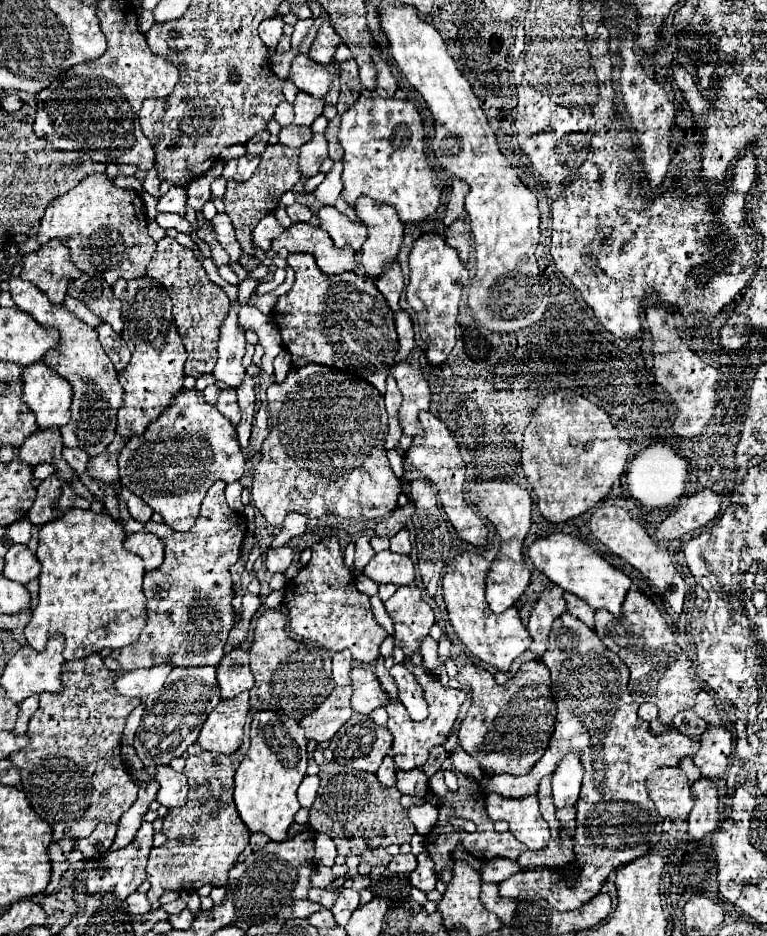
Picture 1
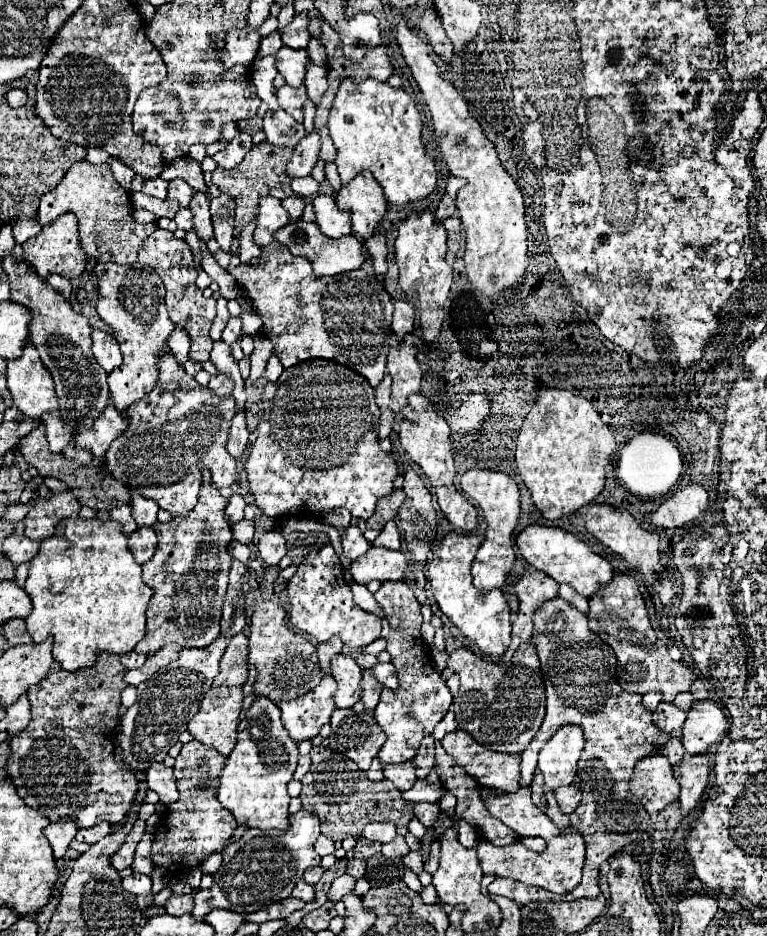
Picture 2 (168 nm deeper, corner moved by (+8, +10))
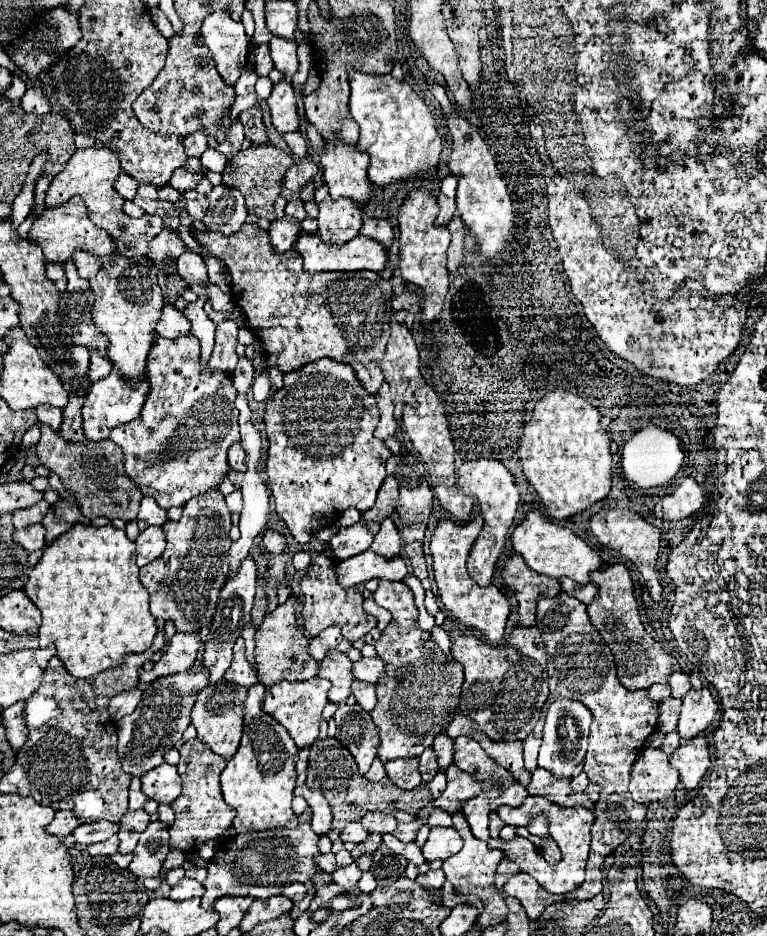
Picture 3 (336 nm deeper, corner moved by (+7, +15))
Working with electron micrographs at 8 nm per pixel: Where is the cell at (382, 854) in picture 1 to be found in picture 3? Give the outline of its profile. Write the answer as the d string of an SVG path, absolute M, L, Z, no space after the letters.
M369 834L369 838L365 840L365 842L361 842L361 844L357 844L355 848L353 848L353 856L357 858L357 856L361 856L363 852L375 852L377 848L379 848L379 842L381 842L381 838L379 838L379 834Z

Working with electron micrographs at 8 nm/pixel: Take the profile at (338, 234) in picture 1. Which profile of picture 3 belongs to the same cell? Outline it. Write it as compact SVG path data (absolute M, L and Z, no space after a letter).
M319 186L315 190L315 200L319 204L317 220L319 220L319 236L323 238L323 242L345 244L359 234L363 214L353 200L349 198L331 200L325 186Z

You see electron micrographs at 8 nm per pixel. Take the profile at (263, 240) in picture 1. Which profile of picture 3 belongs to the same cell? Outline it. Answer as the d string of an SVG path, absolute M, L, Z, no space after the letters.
M283 216L283 218L277 218L271 222L269 226L269 236L271 236L271 246L277 250L277 252L285 252L285 250L291 250L297 236L301 232L301 226L299 226L299 220L291 218L291 216Z

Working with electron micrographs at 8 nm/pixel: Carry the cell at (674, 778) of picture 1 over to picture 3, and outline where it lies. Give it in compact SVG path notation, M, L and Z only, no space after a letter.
M645 748L631 770L629 792L635 802L649 804L667 798L679 784L679 774L669 764L669 756L659 748Z

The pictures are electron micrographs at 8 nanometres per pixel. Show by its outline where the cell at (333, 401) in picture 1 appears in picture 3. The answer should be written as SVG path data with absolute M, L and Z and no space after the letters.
M321 358L317 362L305 364L299 370L287 372L283 382L285 386L275 390L267 400L265 426L269 450L265 460L265 474L267 486L275 500L275 512L285 522L293 538L299 544L307 544L315 528L331 526L331 522L337 520L337 514L349 506L365 512L375 504L379 486L387 476L385 462L391 458L391 450L383 440L373 436L373 430L379 424L377 402L375 396L363 388L349 364Z

